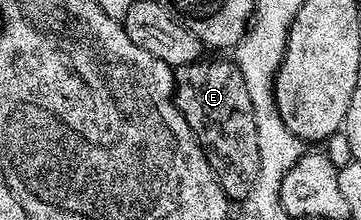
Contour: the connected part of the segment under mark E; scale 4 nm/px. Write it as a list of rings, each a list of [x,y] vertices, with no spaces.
[[[203,58],[193,60],[191,64],[179,64],[173,71],[174,105],[206,152],[206,160],[212,166],[226,197],[232,202],[241,202],[256,178],[260,157],[257,154],[252,101],[248,98],[240,70],[230,58]]]

